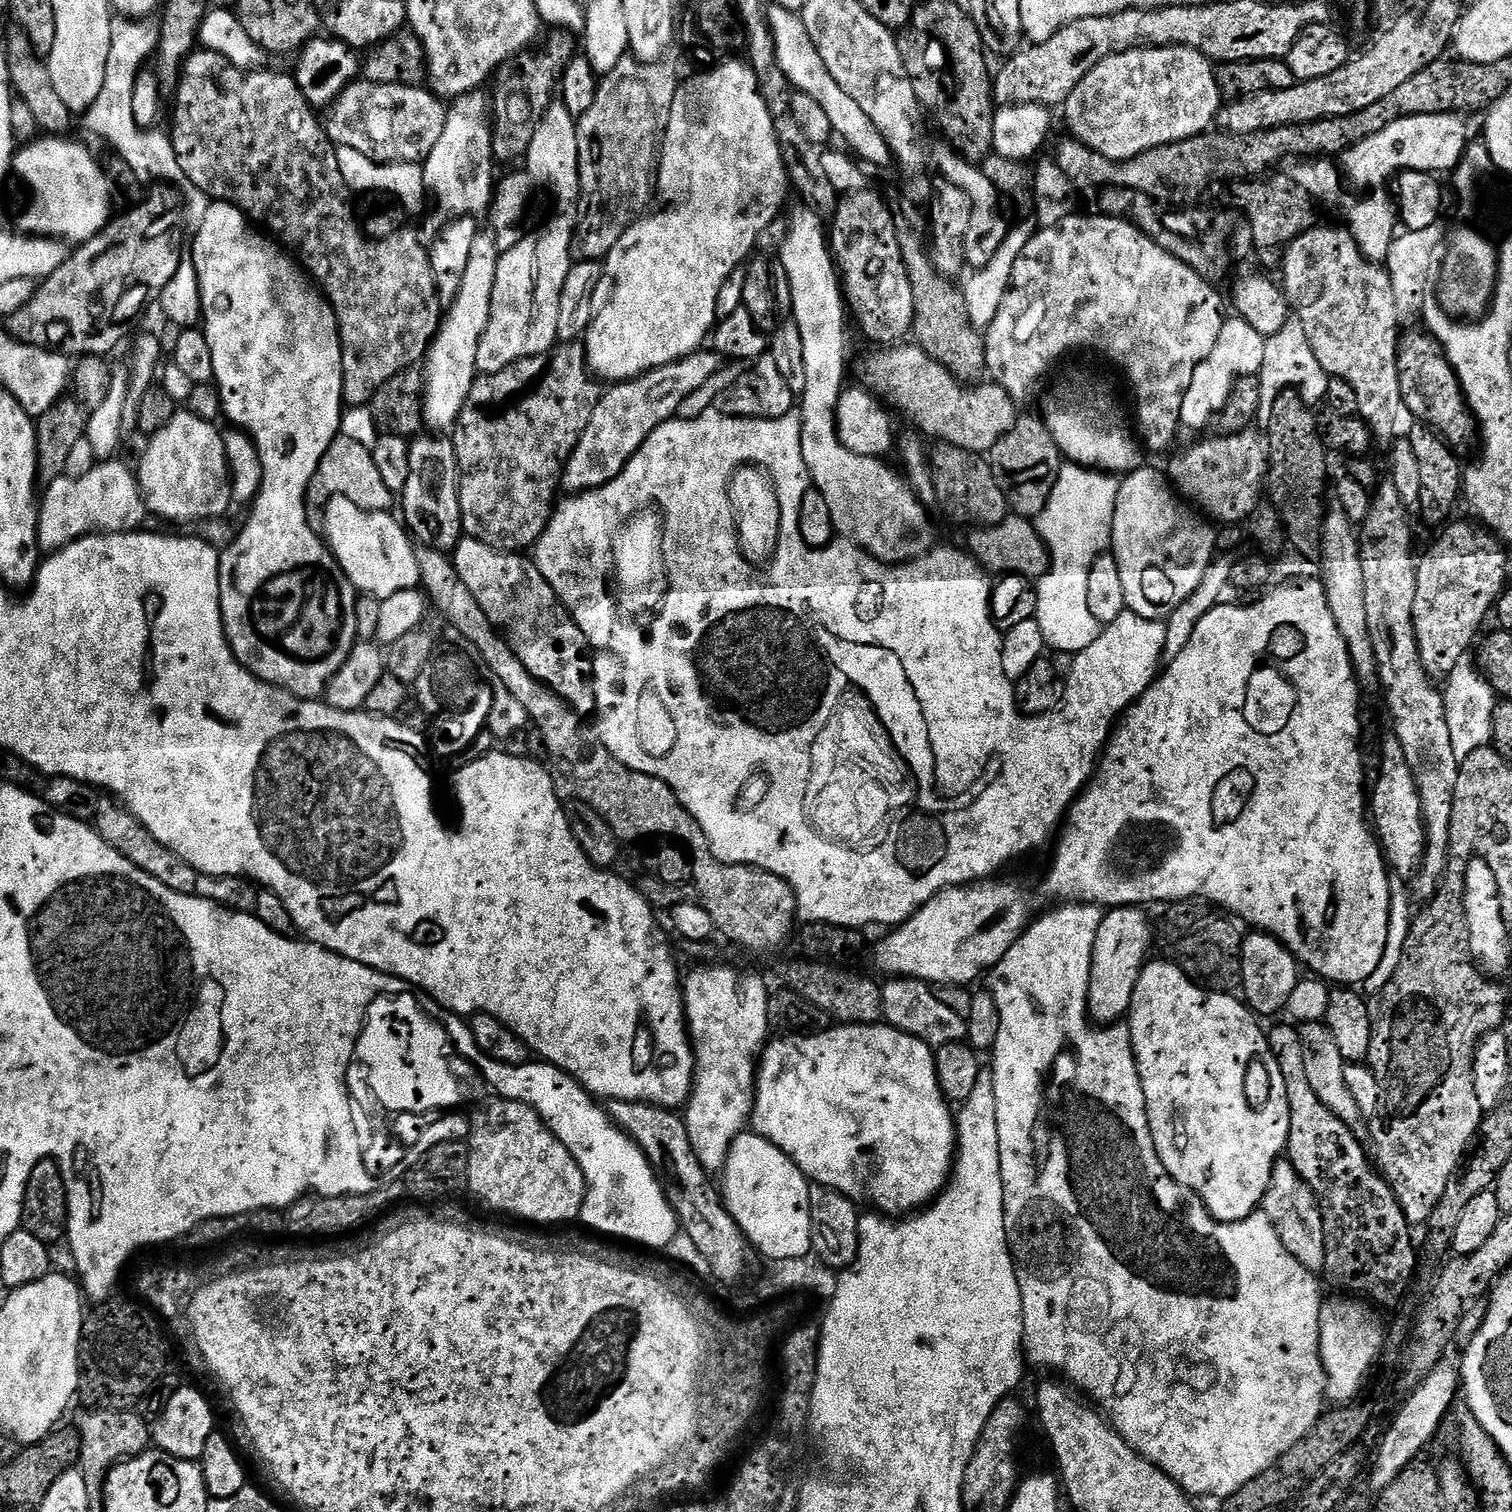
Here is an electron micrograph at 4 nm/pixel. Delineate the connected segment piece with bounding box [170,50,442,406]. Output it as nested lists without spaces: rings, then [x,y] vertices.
[[[193,51],[192,55],[184,62],[184,69],[180,72],[180,81],[174,93],[176,105],[172,108],[172,128],[170,127],[174,154],[178,158],[178,166],[182,166],[182,174],[186,174],[186,178],[190,178],[190,182],[194,182],[194,186],[198,186],[198,190],[202,190],[204,195],[213,201],[235,204],[248,217],[249,221],[255,222],[257,225],[265,224],[265,226],[260,226],[267,229],[299,261],[304,271],[312,277],[320,291],[324,293],[324,297],[331,304],[336,315],[336,324],[340,327],[342,366],[344,367],[344,403],[348,406],[368,406],[371,405],[377,390],[390,378],[394,378],[394,374],[419,365],[427,357],[428,350],[432,347],[432,342],[436,339],[436,334],[440,330],[442,305],[440,295],[436,292],[434,270],[430,266],[428,248],[426,244],[420,241],[419,234],[411,232],[411,227],[408,226],[401,228],[400,231],[394,234],[390,234],[390,238],[373,240],[365,237],[361,221],[358,216],[352,213],[352,208],[348,205],[347,198],[344,197],[347,192],[350,192],[350,188],[349,185],[344,183],[340,167],[336,161],[337,145],[328,139],[321,117],[316,117],[319,115],[302,94],[295,75],[288,73],[287,76],[284,72],[264,71],[236,68],[225,56],[217,52]]]

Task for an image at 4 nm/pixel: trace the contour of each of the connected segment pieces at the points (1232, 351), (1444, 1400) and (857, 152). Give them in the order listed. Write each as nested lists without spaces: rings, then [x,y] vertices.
[[[1241,316],[1227,317],[1221,333],[1208,358],[1204,359],[1194,370],[1190,389],[1183,399],[1181,423],[1192,430],[1200,430],[1213,421],[1215,414],[1220,412],[1227,402],[1235,381],[1242,376],[1259,375],[1264,359],[1266,338],[1258,334],[1258,330],[1250,326]]]
[[[1448,1358],[1441,1360],[1440,1364],[1434,1366],[1429,1376],[1412,1392],[1407,1393],[1404,1405],[1396,1412],[1384,1441],[1380,1444],[1380,1450],[1376,1454],[1376,1466],[1372,1470],[1372,1484],[1376,1490],[1382,1490],[1390,1486],[1421,1455],[1420,1452],[1436,1436],[1444,1415],[1452,1406],[1462,1381],[1455,1363],[1452,1364]]]
[[[778,2],[773,3],[773,8],[771,5],[767,9],[767,14],[768,25],[774,34],[774,46],[778,50],[778,66],[782,66],[782,74],[786,74],[793,89],[802,94],[810,94],[814,102],[822,105],[822,111],[830,118],[833,133],[849,144],[847,147],[853,157],[859,158],[865,165],[891,165],[894,157],[886,146],[886,138],[882,138],[878,126],[870,122],[870,114],[866,114],[866,110],[862,110],[862,106],[858,106],[858,102],[854,102],[854,98],[850,98],[850,94],[846,94],[846,90],[834,82],[830,70],[826,70],[826,62],[822,62],[822,54],[818,54],[806,30],[803,15],[799,11],[782,7]]]

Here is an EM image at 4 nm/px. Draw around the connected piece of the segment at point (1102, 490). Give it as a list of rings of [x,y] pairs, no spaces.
[[[1068,462],[1061,467],[1054,490],[1042,514],[1035,517],[1036,530],[1048,547],[1050,563],[1047,572],[1039,577],[1036,584],[1038,606],[1034,619],[1038,626],[1042,626],[1044,643],[1049,649],[1073,654],[1081,652],[1086,650],[1086,646],[1090,646],[1090,642],[1094,642],[1094,638],[1098,638],[1102,630],[1098,618],[1094,618],[1094,614],[1090,614],[1090,606],[1086,606],[1086,585],[1090,582],[1090,566],[1094,566],[1099,556],[1109,551],[1112,543],[1112,523],[1119,489],[1120,480],[1115,475],[1091,468],[1081,468],[1078,464]]]

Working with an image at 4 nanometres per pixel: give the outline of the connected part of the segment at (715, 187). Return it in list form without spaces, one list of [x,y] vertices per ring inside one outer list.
[[[728,58],[720,64],[717,68],[712,68],[709,72],[704,72],[701,76],[692,76],[688,81],[681,83],[676,89],[674,94],[674,106],[670,106],[670,118],[668,119],[668,125],[666,126],[666,134],[664,135],[664,143],[660,145],[660,154],[658,157],[658,175],[655,177],[654,184],[658,189],[658,200],[660,196],[660,208],[661,212],[656,212],[651,216],[651,214],[645,214],[640,217],[636,223],[631,224],[631,226],[626,230],[626,234],[622,234],[622,238],[618,238],[618,242],[614,245],[612,249],[608,251],[607,256],[604,257],[602,261],[602,271],[600,274],[600,281],[598,286],[594,290],[592,295],[592,310],[593,318],[588,324],[588,330],[584,333],[582,337],[582,343],[584,345],[584,351],[588,353],[588,366],[589,369],[601,381],[608,380],[607,382],[623,382],[626,380],[633,380],[635,376],[642,376],[645,372],[653,372],[656,368],[661,368],[666,366],[670,362],[675,360],[681,360],[683,356],[689,356],[694,351],[697,351],[701,347],[700,344],[709,339],[710,333],[713,331],[714,325],[717,323],[718,317],[716,315],[716,307],[718,306],[718,290],[722,290],[722,282],[726,282],[726,278],[730,278],[730,274],[734,269],[741,267],[753,255],[752,247],[756,244],[756,239],[760,235],[767,233],[772,224],[772,220],[779,217],[784,211],[784,199],[787,198],[788,192],[790,193],[790,177],[786,169],[784,168],[784,163],[782,162],[782,154],[778,150],[778,138],[774,134],[774,122],[770,118],[770,110],[766,106],[766,102],[762,102],[762,94],[758,90],[758,82],[756,81],[756,75],[752,73],[751,68],[748,67],[747,63],[743,59],[736,60],[740,58]]]

